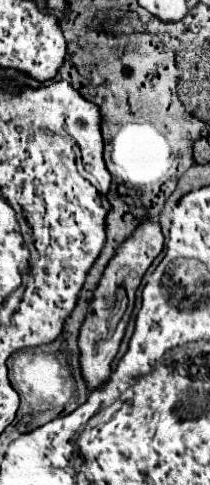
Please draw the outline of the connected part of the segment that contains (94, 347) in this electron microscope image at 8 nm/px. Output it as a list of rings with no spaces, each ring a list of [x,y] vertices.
[[[143,221],[135,233],[119,247],[117,255],[109,261],[103,279],[99,281],[99,287],[95,291],[95,297],[89,305],[87,317],[83,321],[81,333],[79,333],[79,349],[81,349],[81,371],[87,381],[89,389],[99,387],[103,381],[107,381],[111,373],[111,361],[117,355],[119,343],[125,335],[125,327],[129,323],[133,303],[135,303],[135,291],[153,263],[153,259],[163,249],[163,235],[161,227],[155,221]]]

